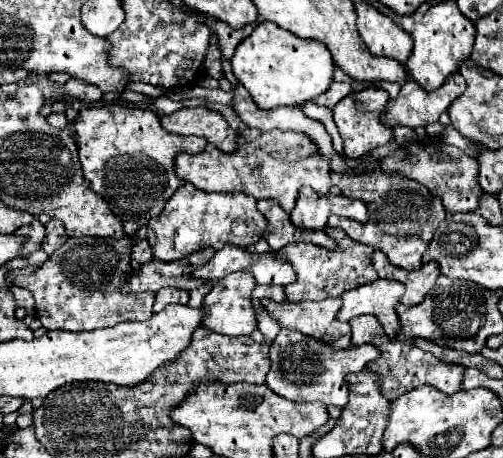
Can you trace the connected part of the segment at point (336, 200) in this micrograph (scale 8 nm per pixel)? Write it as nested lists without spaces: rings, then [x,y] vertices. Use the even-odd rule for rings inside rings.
[[[305,186],[299,192],[297,206],[291,212],[291,222],[299,228],[321,230],[327,224],[331,214],[341,214],[345,218],[353,218],[357,222],[369,222],[369,212],[365,202],[353,200],[347,196],[319,196],[315,190]]]

